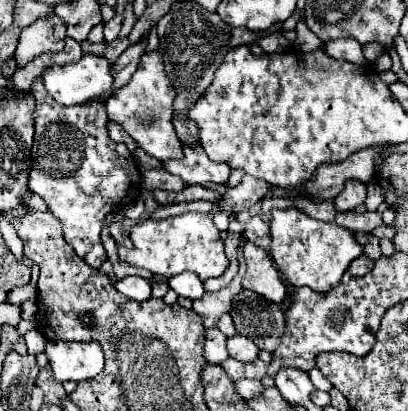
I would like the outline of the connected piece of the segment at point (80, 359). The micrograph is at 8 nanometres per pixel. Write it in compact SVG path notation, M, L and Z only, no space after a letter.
M46 341L46 357L52 367L54 379L84 381L96 377L104 367L104 353L98 341L76 343L76 341Z

